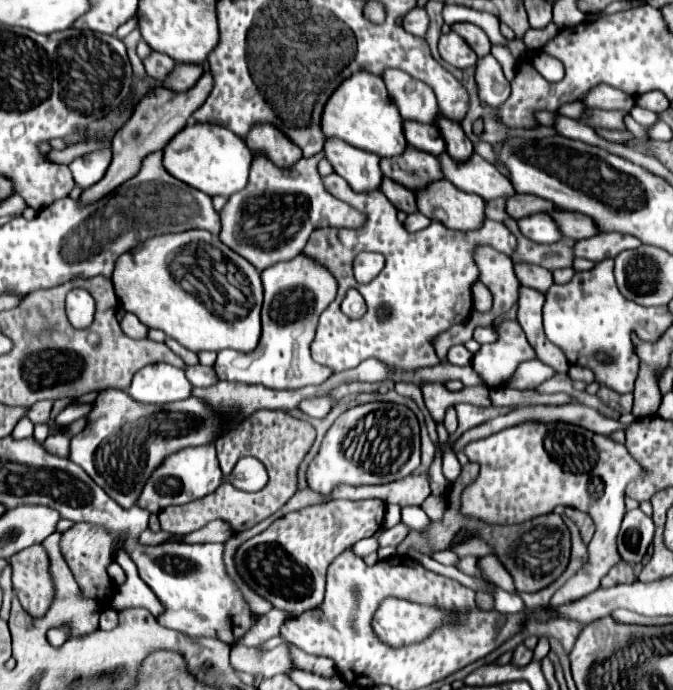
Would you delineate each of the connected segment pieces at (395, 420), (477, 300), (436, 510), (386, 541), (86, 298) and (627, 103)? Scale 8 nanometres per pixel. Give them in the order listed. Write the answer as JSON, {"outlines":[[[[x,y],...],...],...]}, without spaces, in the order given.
{"outlines":[[[[360,404],[336,418],[326,432],[318,454],[306,470],[308,486],[314,492],[330,492],[334,484],[388,484],[410,476],[420,466],[420,426],[414,412],[400,404]]],[[[476,282],[472,286],[472,300],[474,300],[474,308],[476,310],[490,310],[490,292],[482,286],[482,282]]],[[[430,495],[422,503],[421,508],[432,521],[438,521],[442,520],[445,505],[447,505],[445,497],[437,497],[434,495]]],[[[400,522],[394,528],[382,532],[380,538],[378,538],[378,542],[380,542],[380,546],[398,546],[406,538],[408,532],[410,532],[410,528],[404,522]]],[[[72,290],[66,298],[66,314],[74,328],[86,328],[94,318],[94,300],[86,290]]],[[[598,86],[588,92],[588,96],[582,100],[588,108],[600,108],[600,110],[624,110],[630,112],[636,100],[632,96],[624,96],[624,92],[610,88],[610,86]]]]}

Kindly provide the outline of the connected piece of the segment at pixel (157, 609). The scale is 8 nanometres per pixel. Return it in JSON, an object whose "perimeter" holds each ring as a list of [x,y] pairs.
{"perimeter":[[[114,548],[114,560],[124,568],[126,572],[126,582],[120,584],[114,592],[112,598],[112,606],[116,610],[124,610],[124,608],[132,608],[132,606],[140,606],[150,610],[154,616],[160,616],[164,612],[162,602],[154,596],[154,592],[150,588],[146,588],[146,584],[142,584],[136,564],[126,556],[126,552],[122,548]]]}

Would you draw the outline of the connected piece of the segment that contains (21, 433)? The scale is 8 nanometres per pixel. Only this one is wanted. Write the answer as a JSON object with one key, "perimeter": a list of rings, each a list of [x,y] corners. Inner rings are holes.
{"perimeter":[[[24,416],[24,418],[20,418],[18,424],[14,426],[12,436],[14,436],[14,438],[26,438],[26,436],[30,436],[32,432],[34,432],[34,424]]]}

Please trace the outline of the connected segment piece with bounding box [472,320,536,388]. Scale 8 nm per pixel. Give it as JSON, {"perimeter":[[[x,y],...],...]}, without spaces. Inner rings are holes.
{"perimeter":[[[502,320],[494,324],[494,328],[498,340],[480,346],[472,358],[472,368],[488,388],[502,388],[508,378],[512,378],[518,364],[536,358],[536,352],[516,320]]]}

